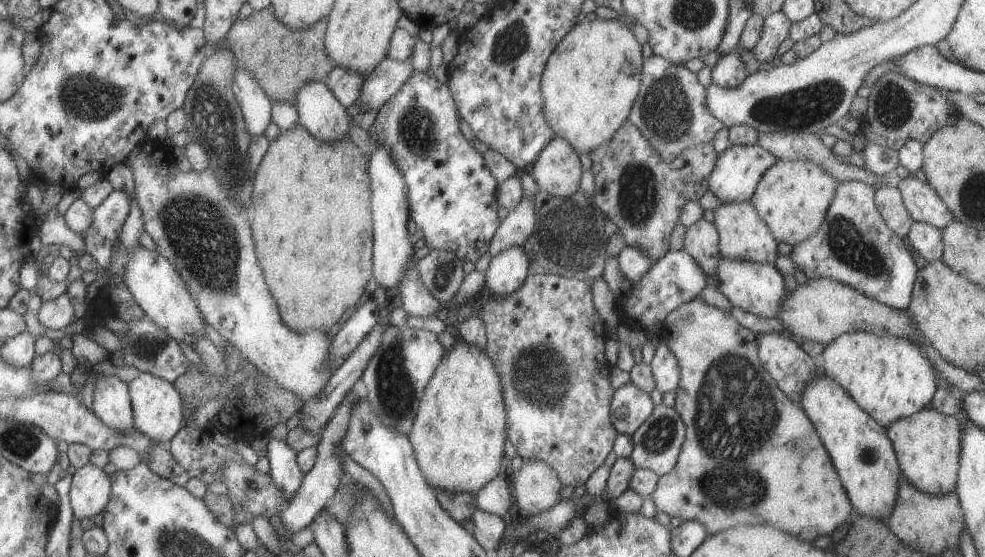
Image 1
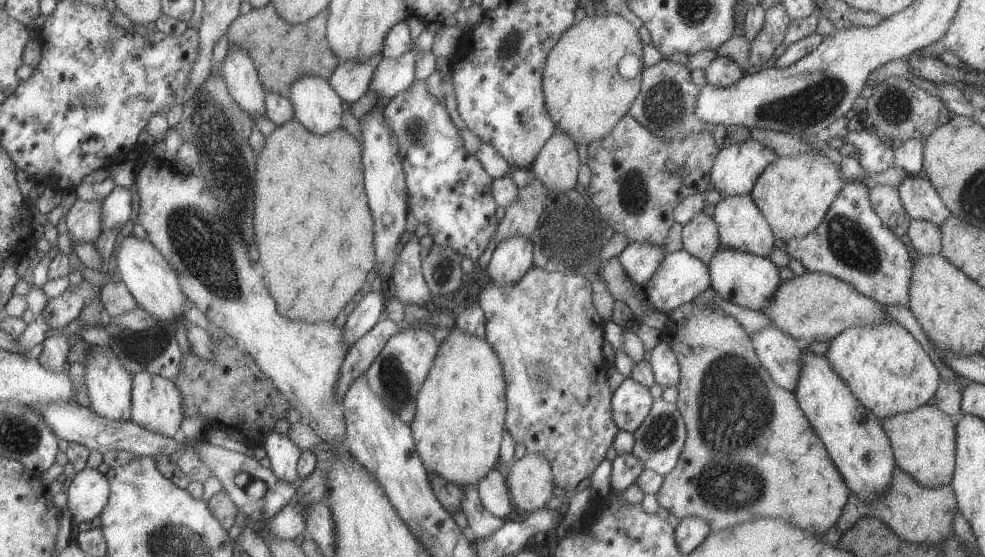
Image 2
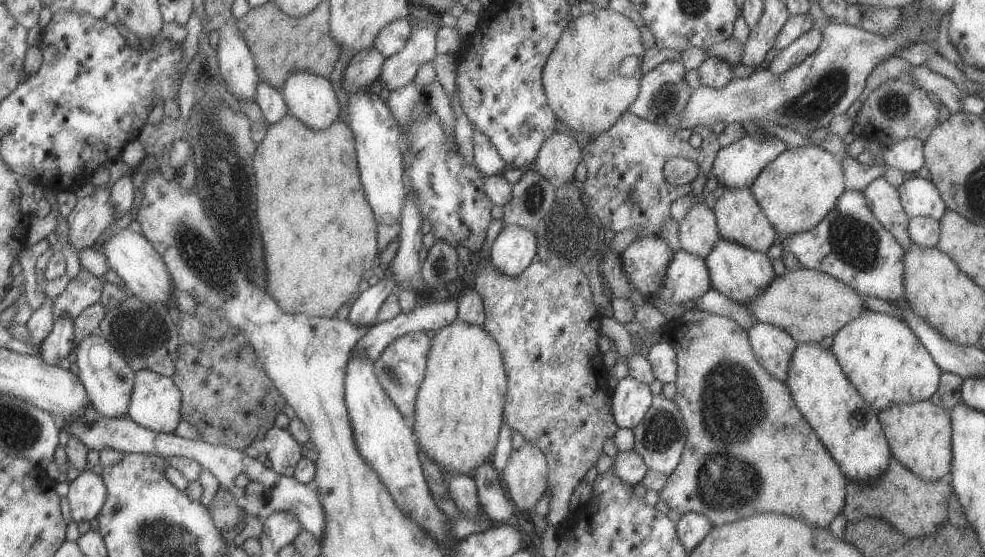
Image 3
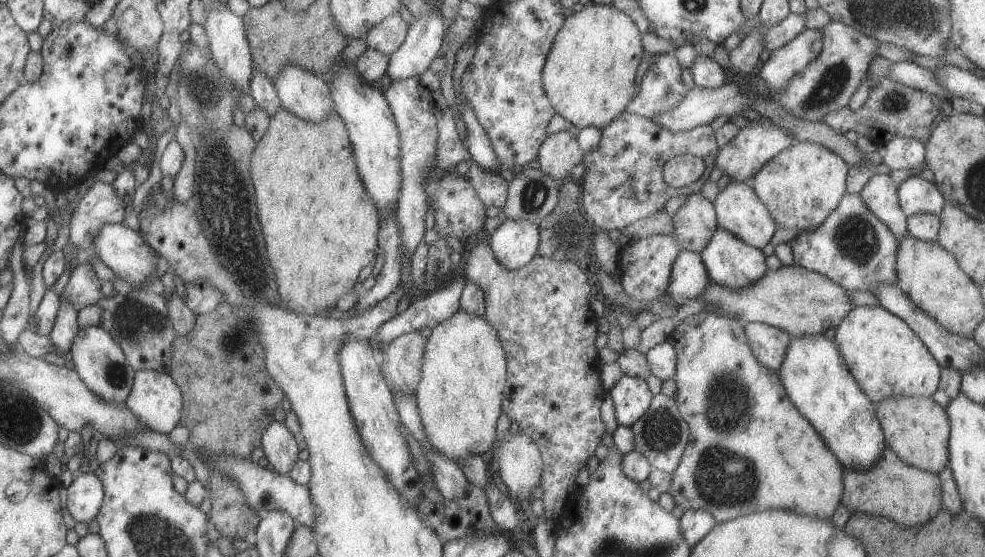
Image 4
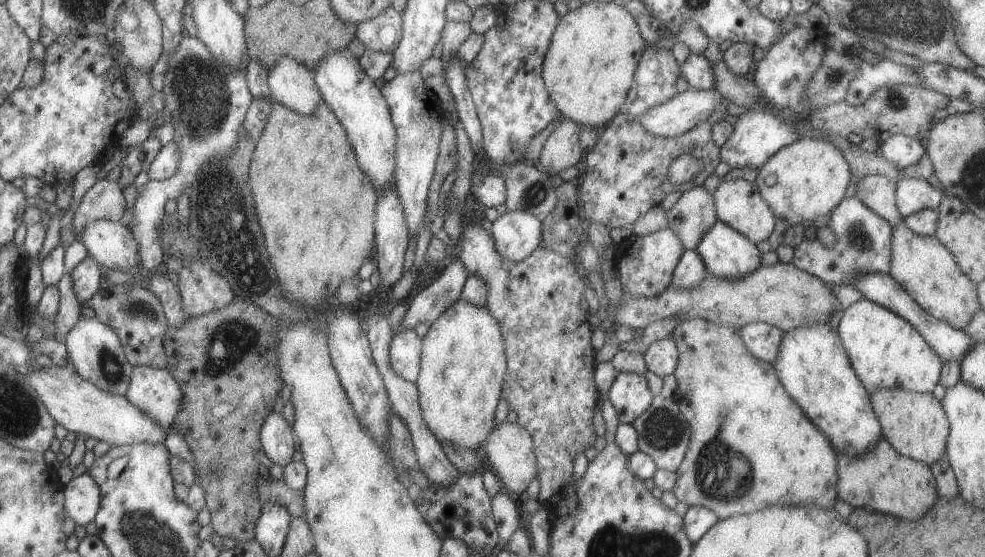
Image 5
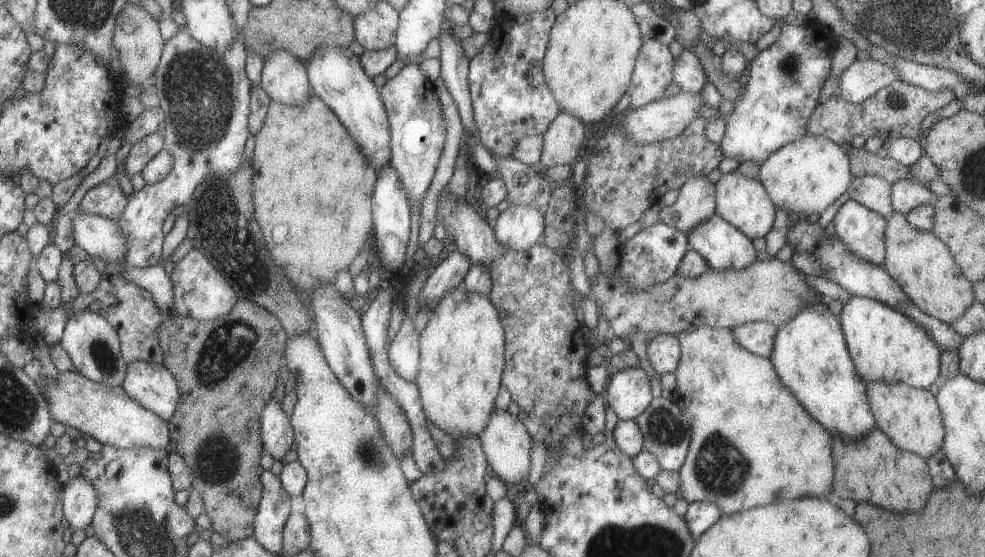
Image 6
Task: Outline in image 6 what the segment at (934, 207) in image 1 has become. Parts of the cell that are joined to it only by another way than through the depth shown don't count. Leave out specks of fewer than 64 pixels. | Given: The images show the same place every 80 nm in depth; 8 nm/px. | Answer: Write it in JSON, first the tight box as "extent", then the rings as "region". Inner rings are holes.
{"extent":[890,178,937,214],"region":[[[914,178],[909,180],[899,180],[891,184],[890,189],[891,208],[894,212],[907,214],[919,204],[931,204],[937,197],[927,188],[926,184]]]}

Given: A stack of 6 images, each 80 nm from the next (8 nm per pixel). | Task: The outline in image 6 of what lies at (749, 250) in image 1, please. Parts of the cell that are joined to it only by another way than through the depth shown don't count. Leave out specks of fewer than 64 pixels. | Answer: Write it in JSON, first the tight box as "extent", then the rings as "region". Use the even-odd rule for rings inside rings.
{"extent":[714,170,776,241],"region":[[[738,170],[721,174],[715,184],[714,204],[715,213],[751,241],[755,238],[764,238],[773,226],[776,209],[769,200],[765,188],[757,180],[748,178],[745,174],[741,175]]]}

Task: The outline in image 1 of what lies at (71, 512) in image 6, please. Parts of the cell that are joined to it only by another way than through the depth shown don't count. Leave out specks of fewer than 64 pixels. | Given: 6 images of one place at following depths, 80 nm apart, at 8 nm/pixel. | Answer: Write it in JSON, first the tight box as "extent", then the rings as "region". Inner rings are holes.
{"extent":[68,463,109,519],"region":[[[88,463],[75,470],[68,493],[72,516],[75,519],[91,519],[102,513],[109,498],[109,476],[101,468]]]}

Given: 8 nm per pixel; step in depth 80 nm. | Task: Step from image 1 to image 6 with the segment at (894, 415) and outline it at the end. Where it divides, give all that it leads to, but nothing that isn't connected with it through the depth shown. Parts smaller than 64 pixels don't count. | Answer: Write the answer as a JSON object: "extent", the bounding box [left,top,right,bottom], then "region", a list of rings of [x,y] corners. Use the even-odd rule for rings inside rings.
{"extent":[839,296,941,389],"region":[[[857,296],[843,304],[839,318],[849,357],[862,381],[899,382],[917,389],[938,382],[941,349],[911,318],[887,304]]]}

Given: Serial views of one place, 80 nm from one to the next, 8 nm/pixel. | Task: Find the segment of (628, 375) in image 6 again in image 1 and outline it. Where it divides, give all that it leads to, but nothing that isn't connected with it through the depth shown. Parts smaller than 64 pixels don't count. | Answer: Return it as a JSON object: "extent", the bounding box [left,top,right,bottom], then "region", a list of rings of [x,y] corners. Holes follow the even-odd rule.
{"extent":[610,383,653,435],"region":[[[632,383],[614,390],[610,401],[610,420],[616,433],[633,435],[643,420],[651,414],[653,404],[649,393],[643,392]]]}

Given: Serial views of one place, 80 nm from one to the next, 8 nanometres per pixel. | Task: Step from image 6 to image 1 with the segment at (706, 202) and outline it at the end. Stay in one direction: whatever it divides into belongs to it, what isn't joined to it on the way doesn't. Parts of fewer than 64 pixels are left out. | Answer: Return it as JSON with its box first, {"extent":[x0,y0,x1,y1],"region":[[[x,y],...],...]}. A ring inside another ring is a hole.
{"extent":[683,218,719,280],"region":[[[700,218],[685,228],[683,250],[699,264],[703,274],[712,280],[717,260],[719,260],[718,233],[712,222]]]}

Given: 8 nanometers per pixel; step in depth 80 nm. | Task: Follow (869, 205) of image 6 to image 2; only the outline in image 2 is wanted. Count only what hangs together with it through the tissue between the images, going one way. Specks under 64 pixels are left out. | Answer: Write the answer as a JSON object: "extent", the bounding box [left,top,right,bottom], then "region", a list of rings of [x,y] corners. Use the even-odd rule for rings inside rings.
{"extent":[867,184,910,239],"region":[[[875,184],[867,188],[867,192],[869,192],[869,202],[873,212],[879,216],[883,226],[899,239],[907,234],[910,218],[901,205],[896,188]]]}

